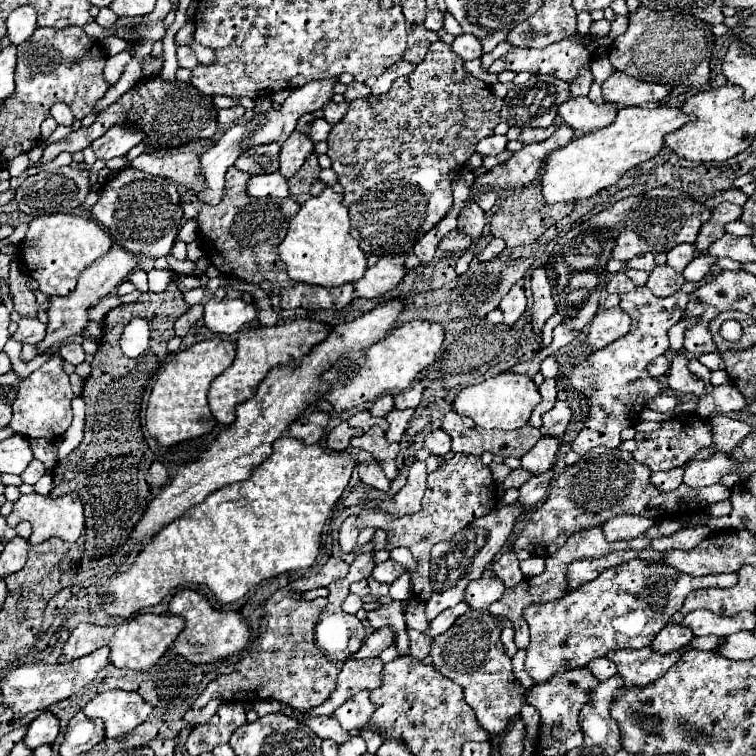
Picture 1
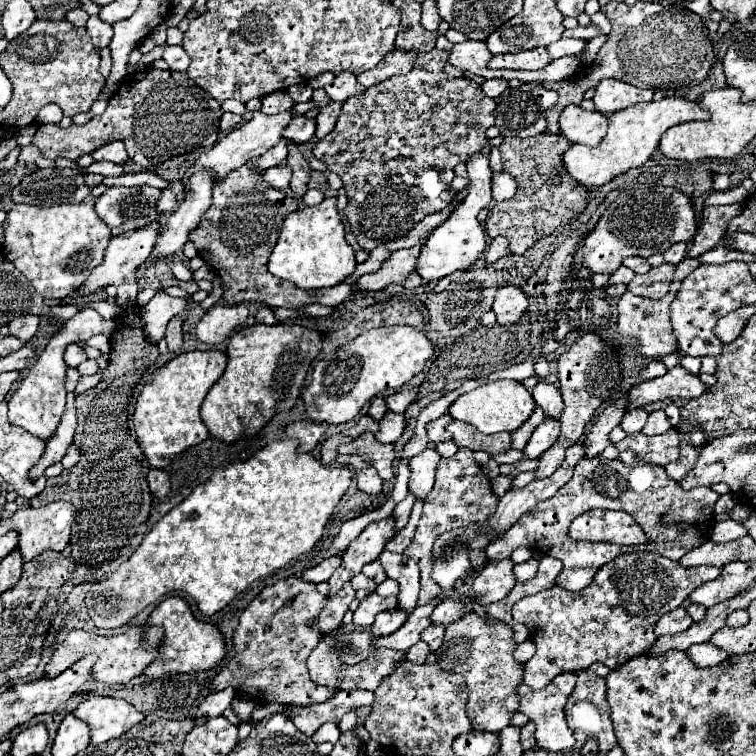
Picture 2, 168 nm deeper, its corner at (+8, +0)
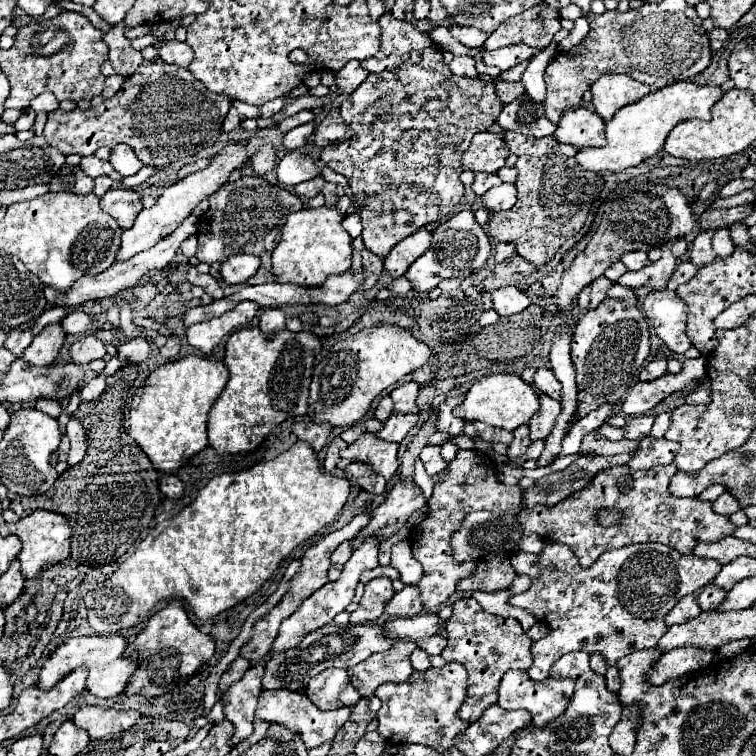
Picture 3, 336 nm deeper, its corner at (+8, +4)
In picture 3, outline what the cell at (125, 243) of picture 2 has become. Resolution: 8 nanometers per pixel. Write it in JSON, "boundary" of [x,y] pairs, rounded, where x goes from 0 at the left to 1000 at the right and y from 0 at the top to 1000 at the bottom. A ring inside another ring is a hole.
{"boundary":[[[304,185],[304,188],[296,190],[296,196],[294,196],[286,206],[280,206],[278,217],[275,217],[270,225],[262,225],[262,228],[257,228],[257,230],[249,230],[246,235],[241,235],[238,241],[228,243],[225,249],[217,249],[214,257],[212,257],[212,262],[209,262],[209,267],[206,267],[201,275],[188,278],[188,280],[183,283],[177,299],[161,307],[161,323],[159,323],[153,347],[169,344],[169,341],[175,341],[177,336],[201,328],[209,317],[214,317],[217,312],[222,312],[225,307],[230,307],[230,304],[238,299],[238,294],[259,275],[259,270],[267,267],[270,262],[275,262],[280,254],[286,254],[294,243],[299,243],[302,235],[304,235],[304,230],[307,230],[312,222],[323,220],[323,217],[328,214],[328,209],[331,209],[331,204],[328,204],[325,193],[323,193],[320,188],[315,188],[315,185]]]}

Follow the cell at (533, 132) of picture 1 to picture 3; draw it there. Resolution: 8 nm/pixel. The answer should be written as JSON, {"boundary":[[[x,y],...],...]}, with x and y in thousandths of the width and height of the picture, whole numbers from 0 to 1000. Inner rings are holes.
{"boundary":[[[669,175],[667,185],[677,204],[685,206],[683,246],[685,265],[680,275],[669,280],[653,280],[647,291],[647,310],[659,317],[683,323],[685,336],[709,336],[709,341],[693,341],[706,352],[728,347],[743,320],[767,307],[780,280],[783,267],[794,257],[796,233],[770,225],[759,204],[765,201],[754,190],[743,190],[730,180],[706,183],[685,175]]]}

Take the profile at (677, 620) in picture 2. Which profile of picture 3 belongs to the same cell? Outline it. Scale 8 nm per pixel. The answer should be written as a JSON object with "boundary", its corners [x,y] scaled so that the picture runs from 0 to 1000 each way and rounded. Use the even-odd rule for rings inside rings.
{"boundary":[[[905,788],[894,804],[889,804],[884,810],[884,815],[878,817],[878,823],[884,828],[892,828],[892,825],[902,825],[902,823],[913,823],[918,820],[929,807],[923,804],[923,796],[921,796],[921,788]]]}

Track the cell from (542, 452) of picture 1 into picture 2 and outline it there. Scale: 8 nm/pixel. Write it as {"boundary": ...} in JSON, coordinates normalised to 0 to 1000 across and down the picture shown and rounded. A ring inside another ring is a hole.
{"boundary":[[[722,553],[704,574],[704,579],[698,582],[696,593],[693,593],[693,603],[701,606],[712,606],[717,598],[722,598],[733,582],[738,582],[738,571],[741,571],[741,561],[733,553]]]}

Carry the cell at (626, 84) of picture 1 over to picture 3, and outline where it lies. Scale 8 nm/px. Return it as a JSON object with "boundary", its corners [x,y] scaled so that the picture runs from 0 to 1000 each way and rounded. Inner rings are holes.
{"boundary":[[[799,98],[791,108],[783,111],[780,119],[786,127],[783,138],[799,159],[807,159],[817,143],[860,124],[854,111],[836,106],[828,98]]]}

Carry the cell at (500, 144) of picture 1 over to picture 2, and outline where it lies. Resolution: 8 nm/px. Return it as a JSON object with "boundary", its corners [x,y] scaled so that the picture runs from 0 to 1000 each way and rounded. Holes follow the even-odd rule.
{"boundary":[[[646,206],[622,209],[616,214],[616,220],[619,220],[619,238],[622,238],[619,259],[611,265],[611,270],[603,272],[603,278],[595,283],[595,288],[569,310],[563,328],[558,328],[556,341],[548,352],[548,357],[563,373],[579,373],[582,368],[595,365],[603,357],[619,357],[643,331],[643,307],[630,286],[638,275],[643,275],[651,267],[651,257],[648,257],[651,225],[646,220]]]}

